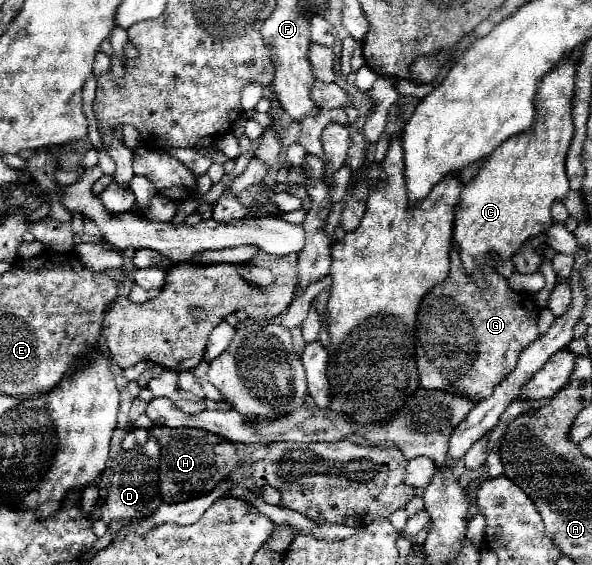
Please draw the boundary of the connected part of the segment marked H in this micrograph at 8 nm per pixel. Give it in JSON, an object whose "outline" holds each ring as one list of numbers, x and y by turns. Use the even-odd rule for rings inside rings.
{"outline":[[149,427,149,435,161,445,161,465,159,465,159,489,167,503,187,501,191,497,209,493,215,485,231,475,237,467,237,449,231,441,217,437,203,429,193,427]]}

